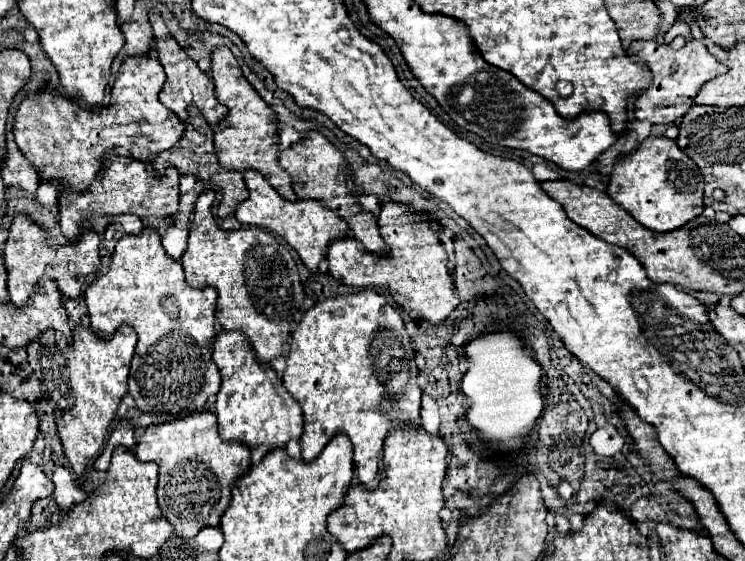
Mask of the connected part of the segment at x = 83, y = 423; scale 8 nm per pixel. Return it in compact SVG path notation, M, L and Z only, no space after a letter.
M124 324L110 340L100 340L90 328L82 326L76 326L72 334L74 342L68 346L60 332L44 332L44 336L34 340L26 352L28 362L42 384L42 394L54 410L64 456L68 458L74 474L84 480L88 462L100 454L108 426L116 416L122 396L128 392L126 378L134 356L136 332Z

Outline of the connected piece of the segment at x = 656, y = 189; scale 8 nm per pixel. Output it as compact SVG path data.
M648 136L646 140L642 140L638 144L638 148L632 154L618 156L616 162L614 162L614 166L612 166L612 172L608 174L606 192L632 218L636 218L640 224L644 224L644 228L656 230L656 232L670 232L672 228L680 228L680 224L686 224L694 216L700 216L702 210L704 210L704 204L702 204L704 184L702 184L700 170L678 148L676 140L670 140L666 136Z

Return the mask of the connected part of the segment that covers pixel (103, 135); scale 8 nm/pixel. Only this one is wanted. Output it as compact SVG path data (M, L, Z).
M130 56L120 66L118 78L112 87L110 110L82 108L80 104L74 104L68 96L40 92L18 106L16 120L14 120L16 144L22 150L22 154L28 158L28 162L36 168L38 176L54 184L56 190L80 190L80 192L88 190L96 180L98 172L102 170L104 156L110 152L116 156L138 158L144 164L152 164L160 152L176 146L184 134L184 124L178 120L178 116L158 100L164 82L166 82L166 74L158 60L148 56Z

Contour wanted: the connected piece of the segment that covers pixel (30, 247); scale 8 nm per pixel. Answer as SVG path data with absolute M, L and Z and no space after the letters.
M16 216L10 226L10 236L6 240L4 248L4 264L8 270L8 292L10 292L10 304L22 308L28 304L34 288L40 284L42 278L50 278L64 298L76 300L80 296L80 278L82 286L84 280L96 272L96 264L100 264L98 254L100 238L92 230L84 230L82 236L76 242L70 242L66 246L52 246L48 244L48 234L34 224L26 216Z

